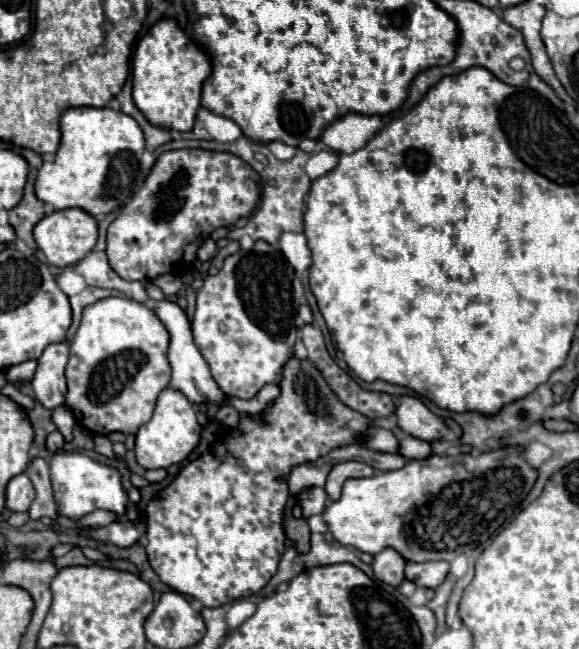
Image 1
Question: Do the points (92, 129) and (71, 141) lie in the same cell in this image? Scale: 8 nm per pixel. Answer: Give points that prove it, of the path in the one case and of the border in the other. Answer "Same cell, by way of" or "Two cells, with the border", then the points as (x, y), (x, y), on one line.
Same cell, by way of (81, 134)

